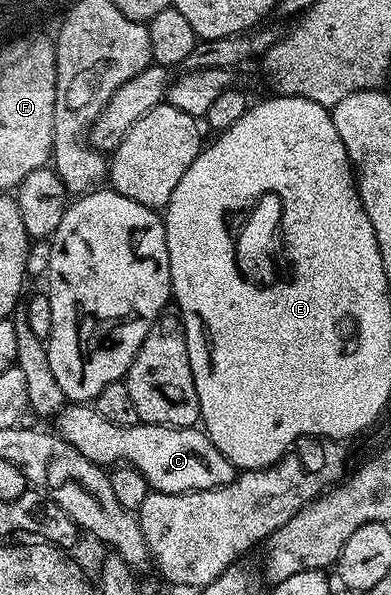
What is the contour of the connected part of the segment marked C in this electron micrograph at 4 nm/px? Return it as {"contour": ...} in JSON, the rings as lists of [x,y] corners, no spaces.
{"contour":[[[67,404],[56,415],[57,433],[76,452],[88,456],[88,460],[98,463],[103,468],[113,467],[122,463],[134,467],[144,476],[151,491],[160,494],[187,494],[190,490],[211,490],[226,486],[236,477],[236,468],[212,444],[210,437],[198,428],[183,428],[180,426],[152,426],[139,424],[137,426],[121,426],[112,424],[112,420],[104,420],[104,416],[96,413],[90,404]]]}

